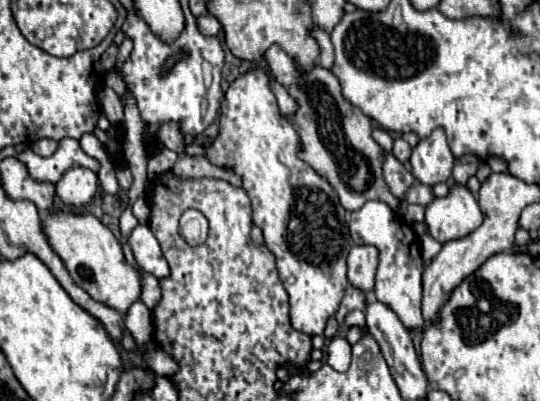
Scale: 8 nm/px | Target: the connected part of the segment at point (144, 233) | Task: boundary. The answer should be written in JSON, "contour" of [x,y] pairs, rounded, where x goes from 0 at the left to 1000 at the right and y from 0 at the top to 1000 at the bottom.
{"contour":[[[254,561],[243,576],[239,606],[243,606],[243,621],[246,621],[250,651],[265,676],[287,686],[291,696],[313,686],[313,666],[309,666],[309,651],[298,631],[294,601],[272,561]]]}

